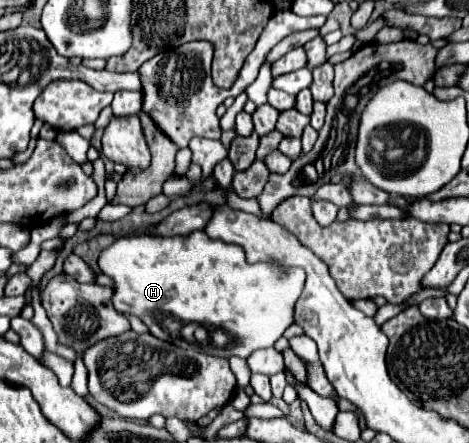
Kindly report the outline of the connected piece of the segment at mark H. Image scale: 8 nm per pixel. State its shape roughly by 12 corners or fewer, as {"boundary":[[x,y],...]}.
{"boundary":[[189,236],[119,238],[99,256],[113,306],[159,340],[177,324],[249,358],[295,322],[305,272]]}

